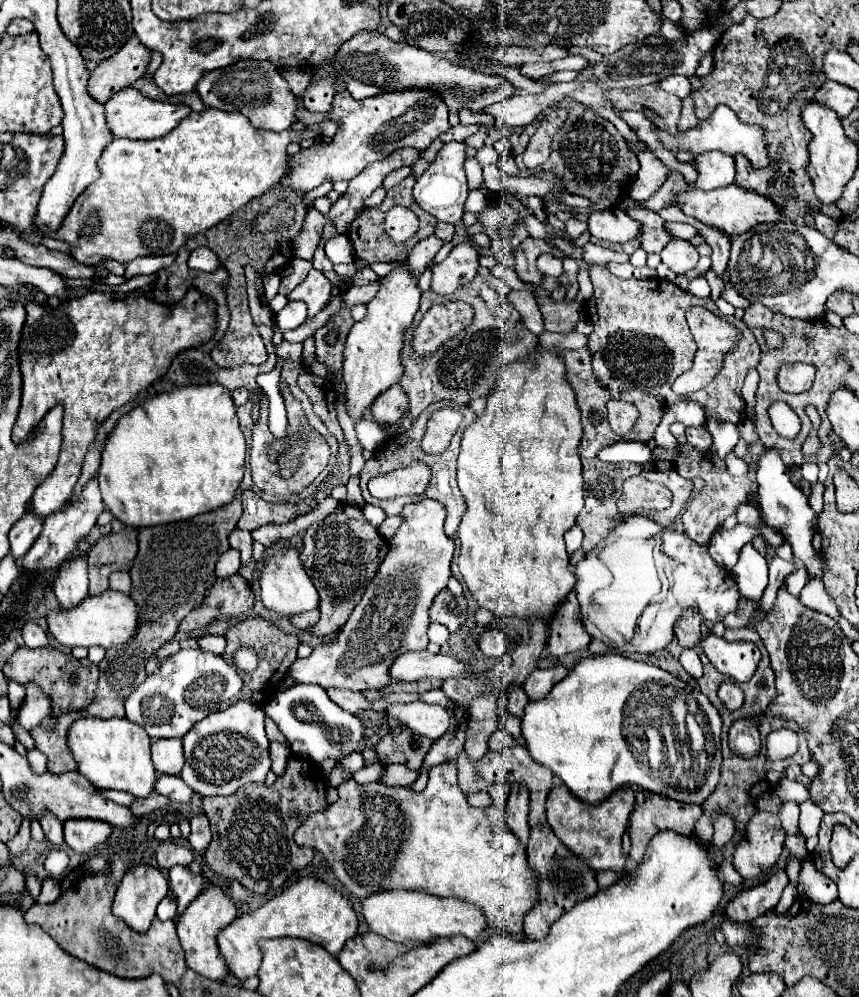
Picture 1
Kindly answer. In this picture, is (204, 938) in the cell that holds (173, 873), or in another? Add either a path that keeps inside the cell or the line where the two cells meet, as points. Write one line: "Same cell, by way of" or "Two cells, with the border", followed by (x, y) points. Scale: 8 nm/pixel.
Two cells, with the border (178, 915), (182, 914), (188, 907), (188, 904), (194, 898), (197, 898), (212, 882)

